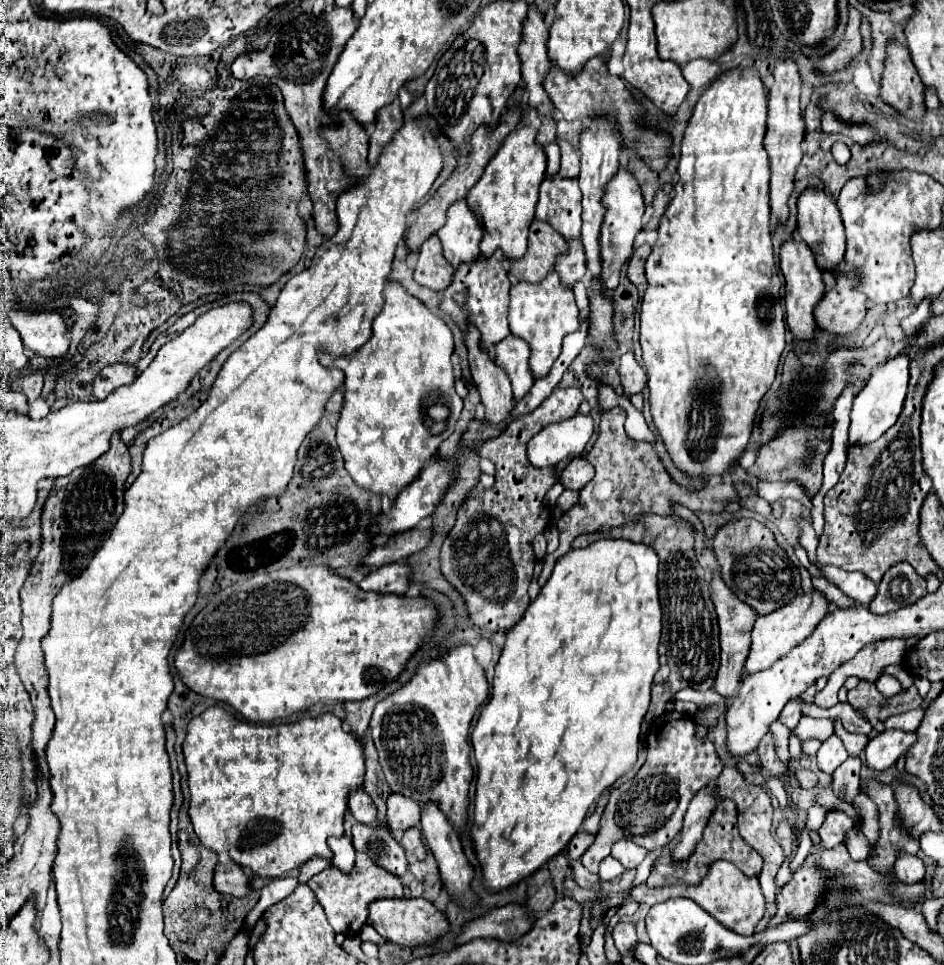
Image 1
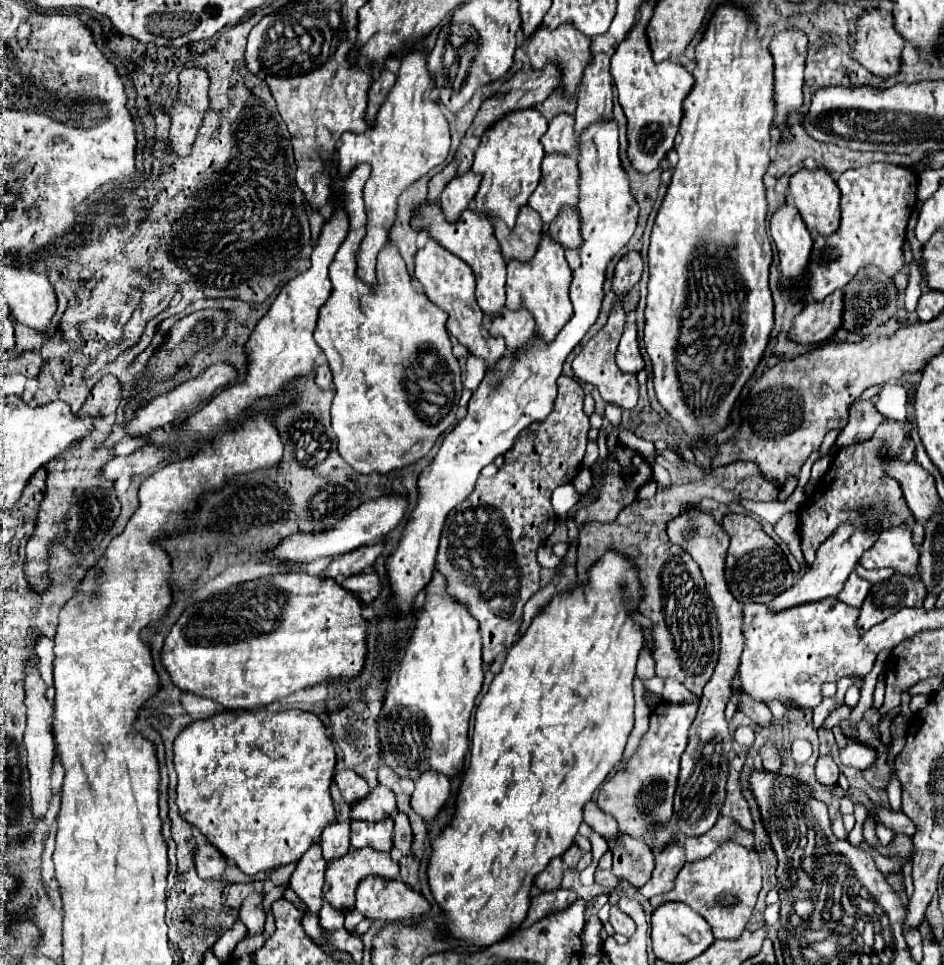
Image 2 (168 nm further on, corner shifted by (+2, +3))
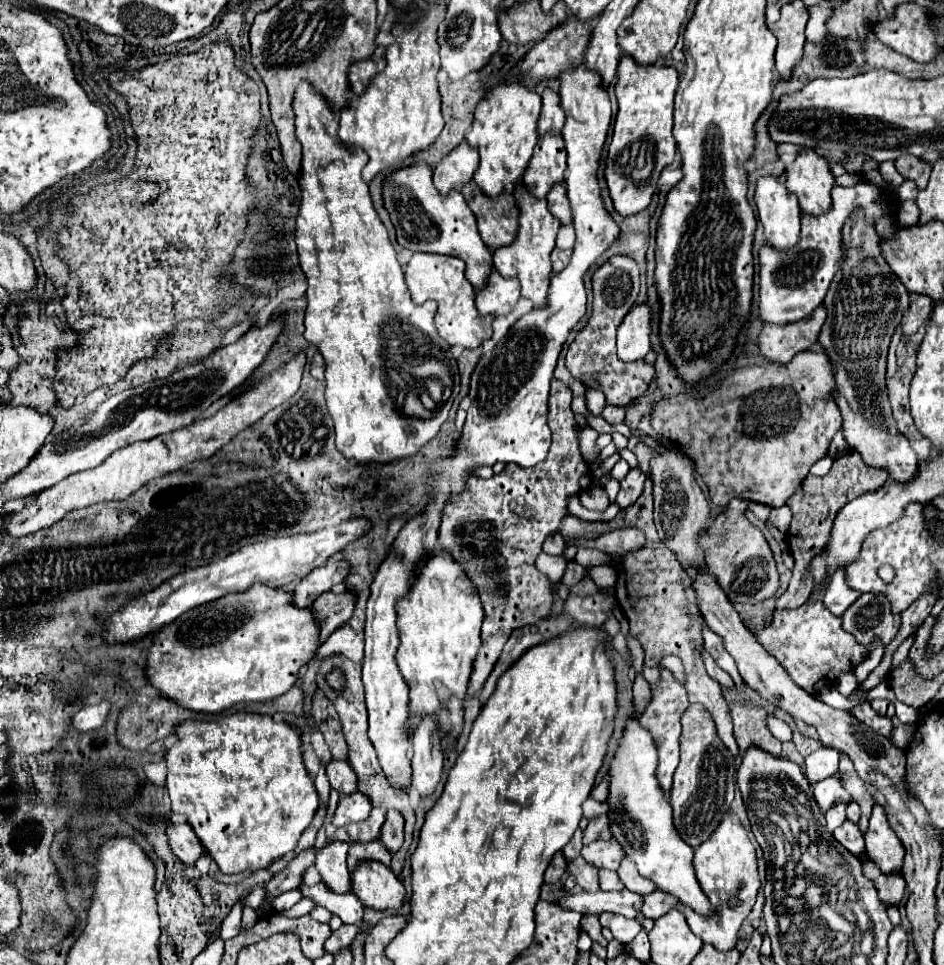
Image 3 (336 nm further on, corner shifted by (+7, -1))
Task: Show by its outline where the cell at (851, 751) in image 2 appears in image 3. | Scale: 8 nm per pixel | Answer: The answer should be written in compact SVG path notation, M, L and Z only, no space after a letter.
M821 746L819 750L811 752L805 758L803 772L805 772L809 784L815 784L819 780L825 780L825 778L833 776L837 772L837 766L839 766L839 752L833 750L833 748Z

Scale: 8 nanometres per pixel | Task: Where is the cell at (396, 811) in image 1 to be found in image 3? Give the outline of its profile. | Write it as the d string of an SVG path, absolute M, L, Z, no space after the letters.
M353 792L349 796L343 796L337 810L335 810L333 826L341 828L341 826L347 826L353 822L361 822L369 816L369 810L371 810L369 798L365 798L361 792Z

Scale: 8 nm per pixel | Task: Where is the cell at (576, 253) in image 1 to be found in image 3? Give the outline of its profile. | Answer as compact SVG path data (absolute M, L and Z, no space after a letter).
M561 182L559 186L553 186L553 190L549 190L547 202L549 202L551 214L553 214L555 218L559 218L561 224L569 224L569 222L571 222L569 198L567 198L567 194L565 194L565 182Z

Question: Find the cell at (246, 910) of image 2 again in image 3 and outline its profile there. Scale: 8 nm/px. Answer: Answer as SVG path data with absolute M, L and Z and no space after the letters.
M311 846L311 848L303 850L299 856L295 856L295 858L287 864L287 868L283 868L283 870L281 870L281 872L277 872L277 874L273 874L271 882L267 884L269 898L267 898L267 902L263 904L263 908L261 908L261 910L257 910L257 912L259 912L259 916L261 916L263 912L271 910L271 900L273 900L275 896L279 896L281 892L287 892L287 890L299 888L299 884L301 884L301 880L303 880L305 870L307 870L309 866L313 866L313 864L315 864L315 854L317 854L317 848L315 848L315 846Z

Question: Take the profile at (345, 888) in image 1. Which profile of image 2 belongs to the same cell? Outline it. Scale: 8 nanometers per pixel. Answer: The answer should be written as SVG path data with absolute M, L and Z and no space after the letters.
M368 846L360 848L360 850L350 848L346 856L330 860L326 864L326 884L330 888L324 894L324 900L330 902L330 906L336 908L336 910L342 910L342 912L352 910L354 908L354 892L356 892L358 884L362 882L362 878L368 878L368 876L382 876L382 878L398 880L400 870L398 870L398 864L386 852L376 852L374 848L368 848Z

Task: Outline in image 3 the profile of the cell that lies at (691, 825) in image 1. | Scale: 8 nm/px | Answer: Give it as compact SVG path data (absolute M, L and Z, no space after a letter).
M655 890L653 894L647 894L647 896L645 896L643 914L645 914L645 918L657 920L657 918L661 918L663 914L667 914L669 910L677 908L677 906L679 906L679 900L677 900L677 898L673 898L673 896L667 894L667 892Z

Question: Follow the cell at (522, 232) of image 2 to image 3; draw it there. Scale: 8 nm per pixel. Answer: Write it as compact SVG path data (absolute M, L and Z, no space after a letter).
M473 180L465 182L461 194L475 214L479 234L491 252L513 242L519 226L519 210L515 206L513 194L501 194L501 198L485 198Z

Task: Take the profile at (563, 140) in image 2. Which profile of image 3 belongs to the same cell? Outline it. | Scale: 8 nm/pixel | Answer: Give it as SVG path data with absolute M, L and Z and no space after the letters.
M551 88L543 90L543 108L539 118L539 134L559 134L565 122L565 112L559 106L559 94Z

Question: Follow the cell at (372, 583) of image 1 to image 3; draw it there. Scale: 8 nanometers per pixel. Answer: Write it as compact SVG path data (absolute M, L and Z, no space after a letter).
M343 592L343 594L321 594L313 604L313 618L321 622L321 642L325 642L341 624L345 624L355 608L357 596L353 592Z

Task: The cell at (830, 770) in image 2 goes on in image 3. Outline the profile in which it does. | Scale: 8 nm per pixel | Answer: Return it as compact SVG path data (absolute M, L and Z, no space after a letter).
M837 776L813 784L813 794L823 812L827 812L837 802L851 802L851 796L845 792L845 788L841 788L841 780Z

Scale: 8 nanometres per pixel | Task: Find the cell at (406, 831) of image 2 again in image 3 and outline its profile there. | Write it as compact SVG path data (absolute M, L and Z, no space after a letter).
M387 810L379 840L387 846L389 852L397 852L401 848L401 844L403 844L403 818L397 810Z

